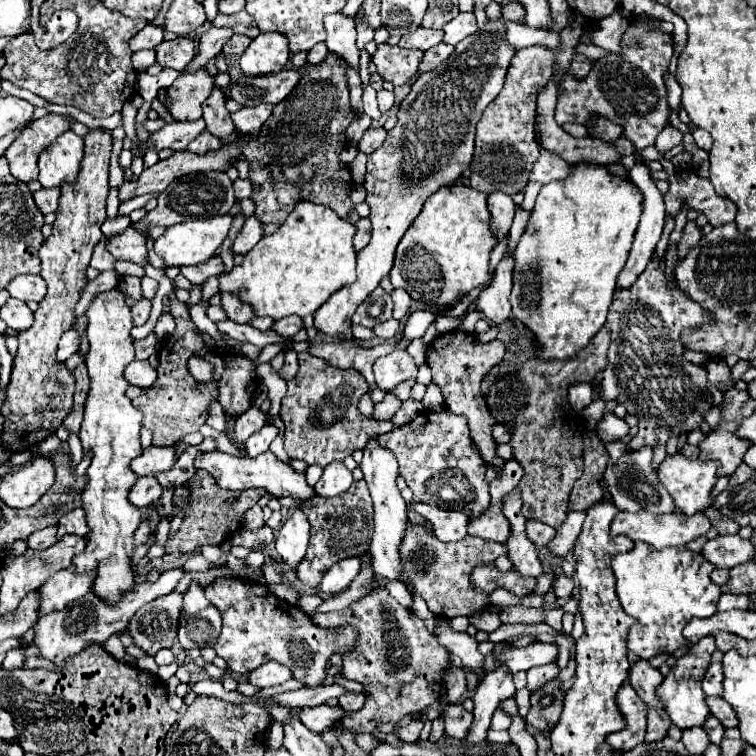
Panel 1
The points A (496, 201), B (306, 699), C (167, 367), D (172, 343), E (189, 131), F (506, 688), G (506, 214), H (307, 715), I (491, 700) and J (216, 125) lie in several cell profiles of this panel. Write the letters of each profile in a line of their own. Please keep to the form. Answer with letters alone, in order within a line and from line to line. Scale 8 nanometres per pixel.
A G
B
C D
E
F I
H
J

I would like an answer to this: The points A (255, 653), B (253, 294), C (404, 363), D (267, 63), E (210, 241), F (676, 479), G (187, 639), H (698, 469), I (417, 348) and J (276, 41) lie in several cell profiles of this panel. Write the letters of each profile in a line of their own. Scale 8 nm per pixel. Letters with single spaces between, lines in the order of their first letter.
A
B
C
D J
E
F H
G
I

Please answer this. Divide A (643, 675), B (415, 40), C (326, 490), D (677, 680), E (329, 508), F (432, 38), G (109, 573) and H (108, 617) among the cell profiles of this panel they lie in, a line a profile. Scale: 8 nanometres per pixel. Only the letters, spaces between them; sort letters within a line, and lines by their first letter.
A
B F
C
D
E
G
H

